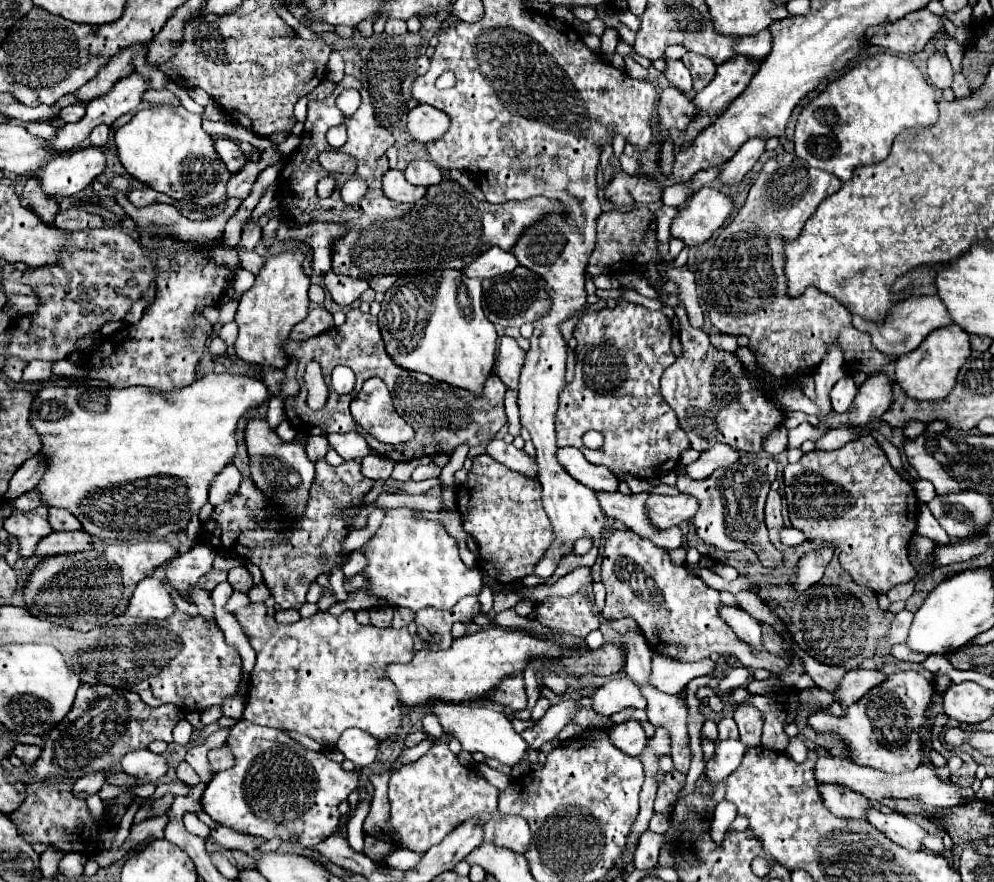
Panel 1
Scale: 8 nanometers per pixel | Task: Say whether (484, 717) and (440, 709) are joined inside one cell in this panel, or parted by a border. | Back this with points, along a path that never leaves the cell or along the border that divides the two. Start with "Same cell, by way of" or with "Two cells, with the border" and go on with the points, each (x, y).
Same cell, by way of (462, 715)

